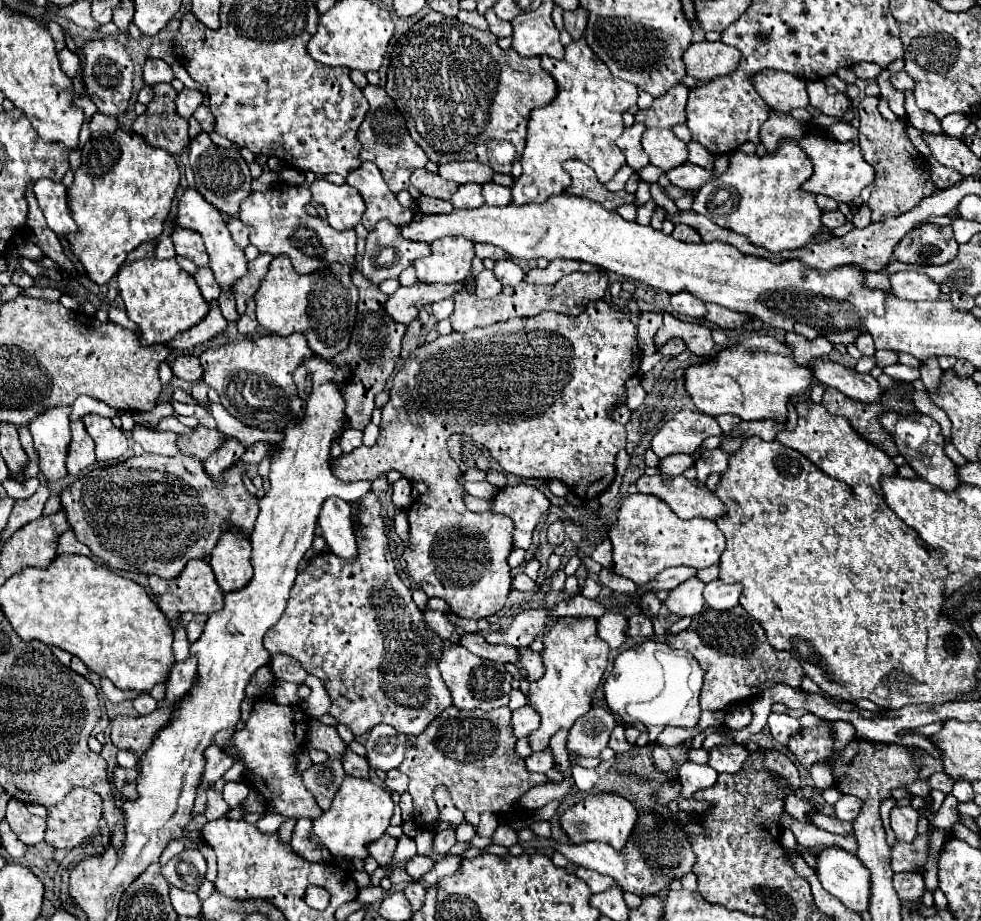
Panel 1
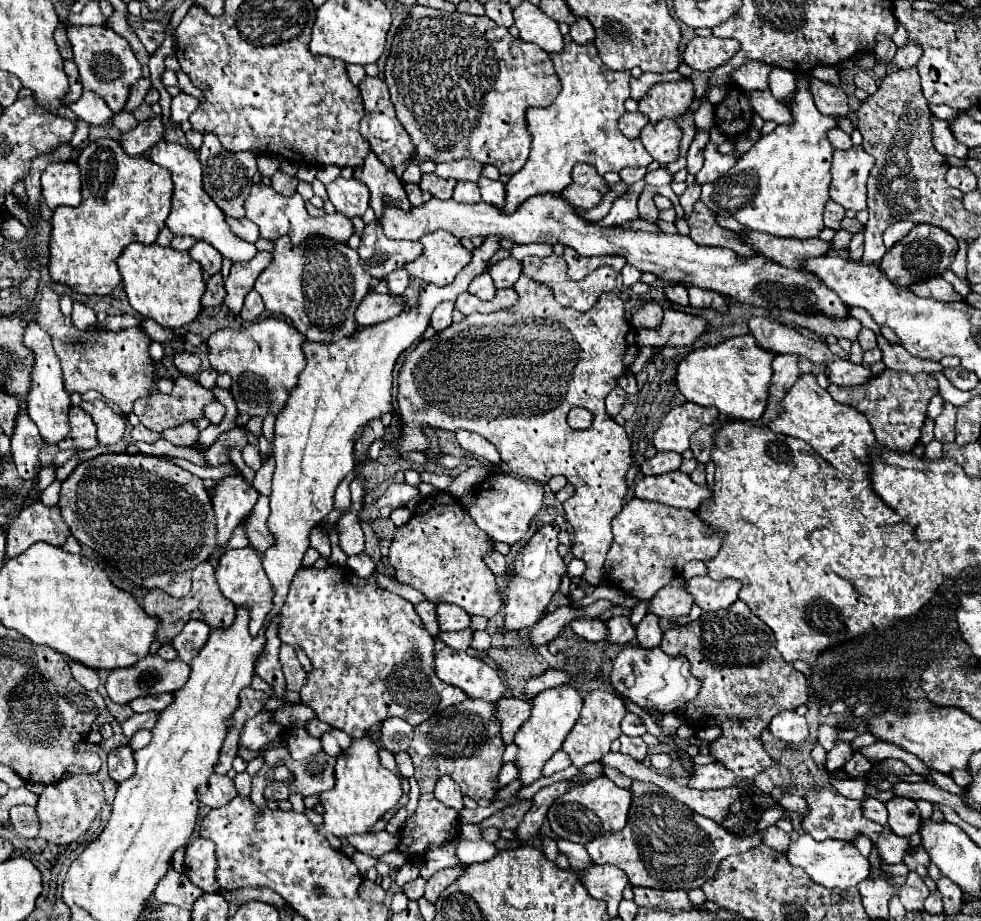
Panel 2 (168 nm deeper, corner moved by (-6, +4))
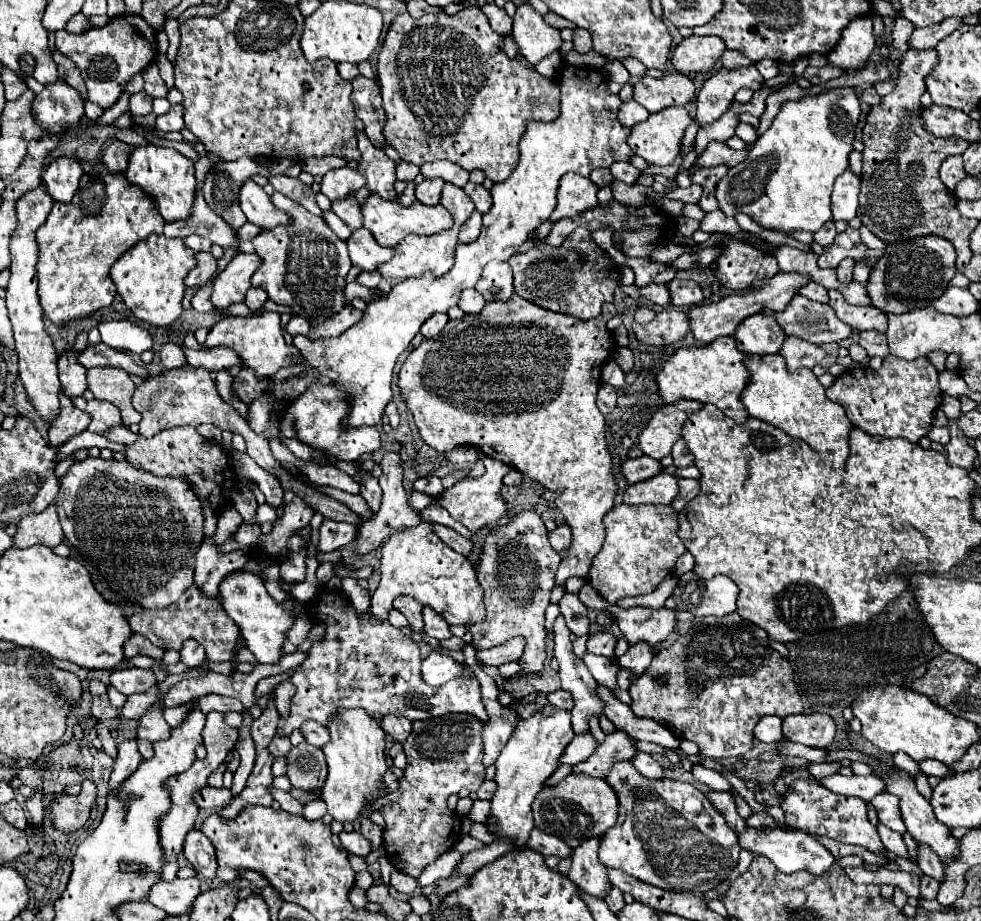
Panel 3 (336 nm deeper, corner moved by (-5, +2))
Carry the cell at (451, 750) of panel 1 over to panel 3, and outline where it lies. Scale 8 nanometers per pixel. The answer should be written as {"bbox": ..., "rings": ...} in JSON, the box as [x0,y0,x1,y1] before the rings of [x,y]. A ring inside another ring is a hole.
{"bbox":[382,713,484,877],"rings":[[[452,713],[412,723],[410,739],[406,739],[404,745],[408,767],[404,771],[404,779],[400,779],[402,797],[396,803],[382,807],[386,819],[384,847],[398,871],[420,877],[430,863],[452,849],[454,839],[456,843],[460,841],[462,819],[446,807],[446,799],[464,787],[478,791],[482,785],[482,727],[484,723],[480,719],[466,713]]]}

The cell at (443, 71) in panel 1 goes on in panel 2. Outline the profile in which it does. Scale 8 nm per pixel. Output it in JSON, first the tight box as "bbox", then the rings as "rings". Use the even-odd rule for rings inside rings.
{"bbox":[385,5,559,175],"rings":[[[421,5],[411,7],[395,33],[385,65],[385,83],[397,119],[415,145],[415,165],[425,161],[477,159],[495,165],[501,175],[517,173],[527,161],[531,135],[525,127],[525,109],[553,105],[559,95],[559,77],[555,75],[551,57],[537,45],[513,39],[505,27],[495,25],[487,15],[447,13]]]}

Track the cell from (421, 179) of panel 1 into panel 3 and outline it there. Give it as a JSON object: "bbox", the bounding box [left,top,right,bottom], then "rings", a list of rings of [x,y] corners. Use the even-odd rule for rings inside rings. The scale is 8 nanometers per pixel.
{"bbox":[416,179,444,205],"rings":[[[424,179],[420,185],[416,185],[416,199],[424,205],[438,205],[442,195],[444,181],[442,179]]]}

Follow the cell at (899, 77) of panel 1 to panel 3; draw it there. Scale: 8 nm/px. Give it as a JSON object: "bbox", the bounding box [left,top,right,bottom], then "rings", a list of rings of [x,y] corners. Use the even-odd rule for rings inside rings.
{"bbox":[908,17,964,51],"rings":[[[950,17],[944,19],[942,23],[924,27],[924,29],[914,29],[910,39],[908,39],[908,47],[914,51],[922,51],[922,49],[934,49],[938,45],[938,41],[942,41],[944,37],[948,37],[952,31],[956,31],[960,25],[964,25],[962,19],[958,17]]]}

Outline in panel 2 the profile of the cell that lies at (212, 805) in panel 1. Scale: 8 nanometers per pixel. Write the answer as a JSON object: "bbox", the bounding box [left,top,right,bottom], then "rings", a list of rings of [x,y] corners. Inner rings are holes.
{"bbox":[197,775,237,809],"rings":[[[211,775],[203,785],[199,785],[197,793],[199,793],[199,801],[213,809],[223,807],[237,797],[235,783],[225,775]]]}

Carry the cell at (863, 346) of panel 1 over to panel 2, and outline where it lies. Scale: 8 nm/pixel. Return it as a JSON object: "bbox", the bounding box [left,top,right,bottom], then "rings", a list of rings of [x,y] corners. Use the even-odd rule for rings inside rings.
{"bbox":[857,329,877,349],"rings":[[[863,329],[863,333],[859,333],[857,341],[863,349],[875,349],[877,347],[877,339],[875,339],[875,333],[871,329]]]}

